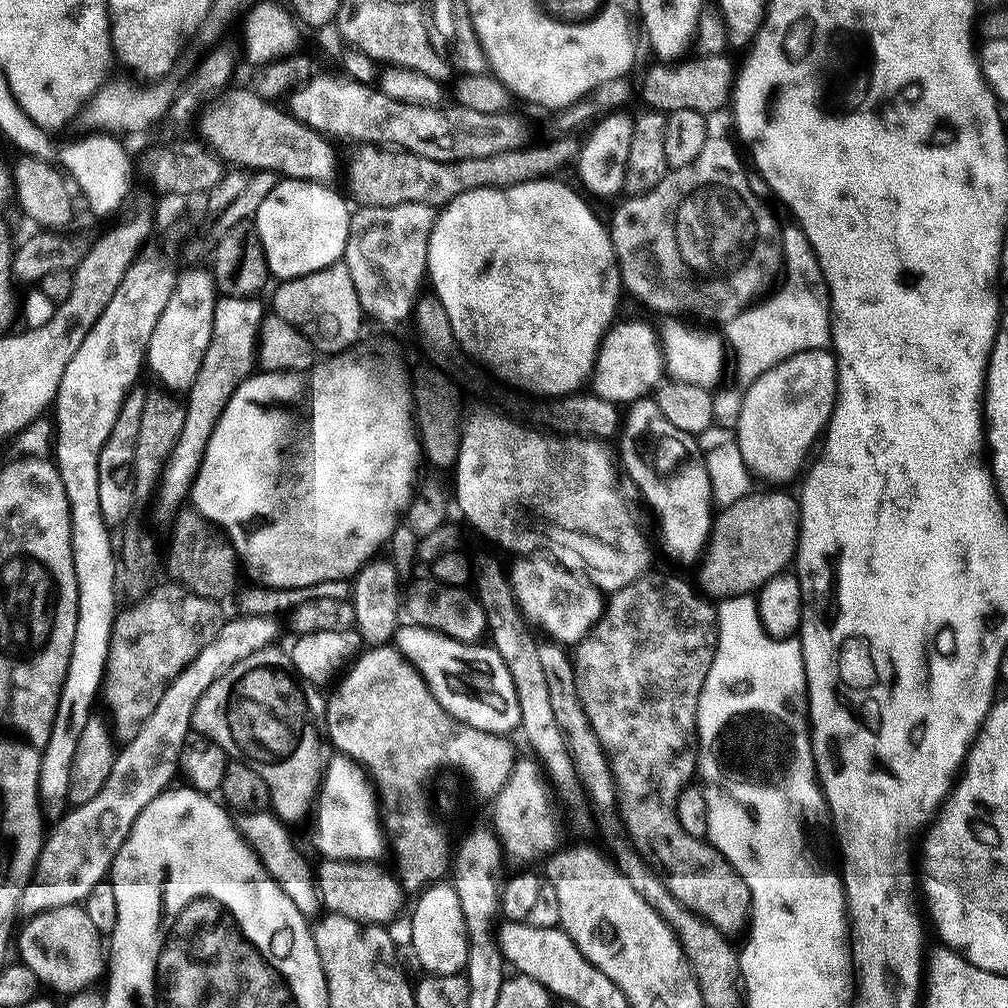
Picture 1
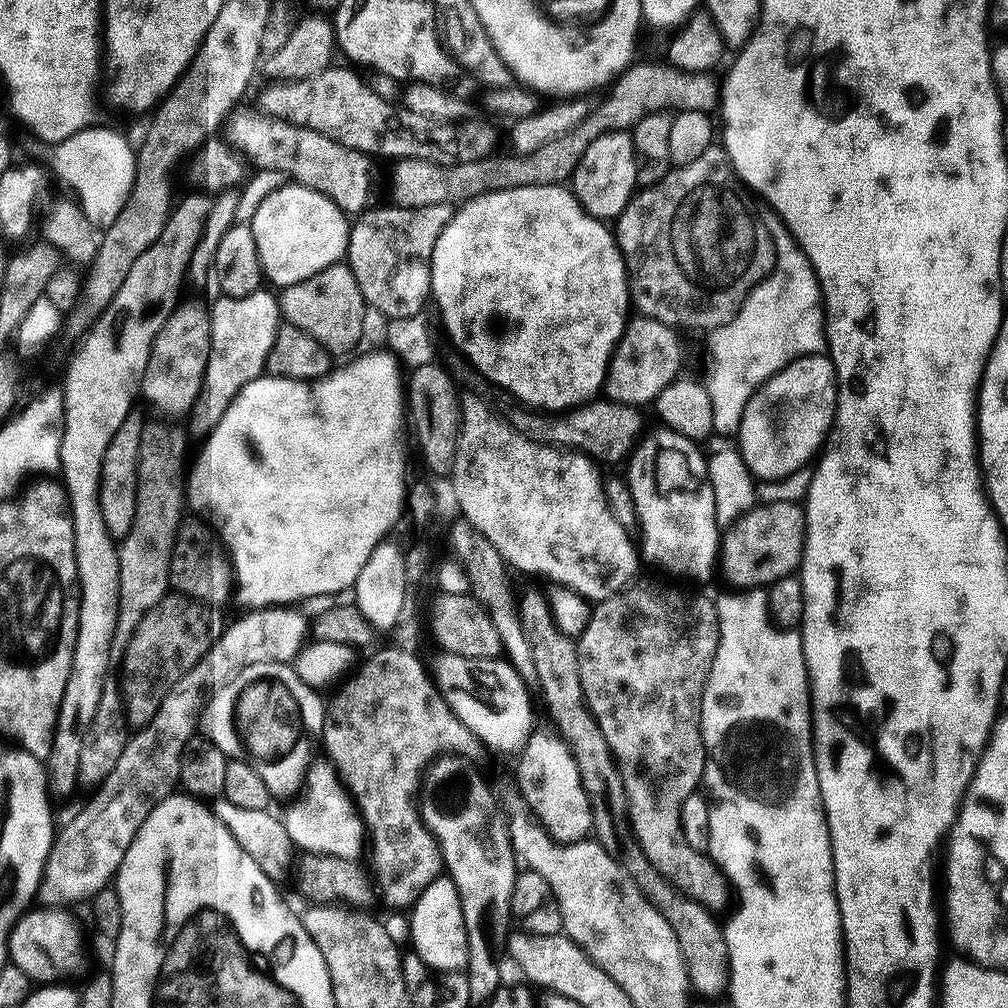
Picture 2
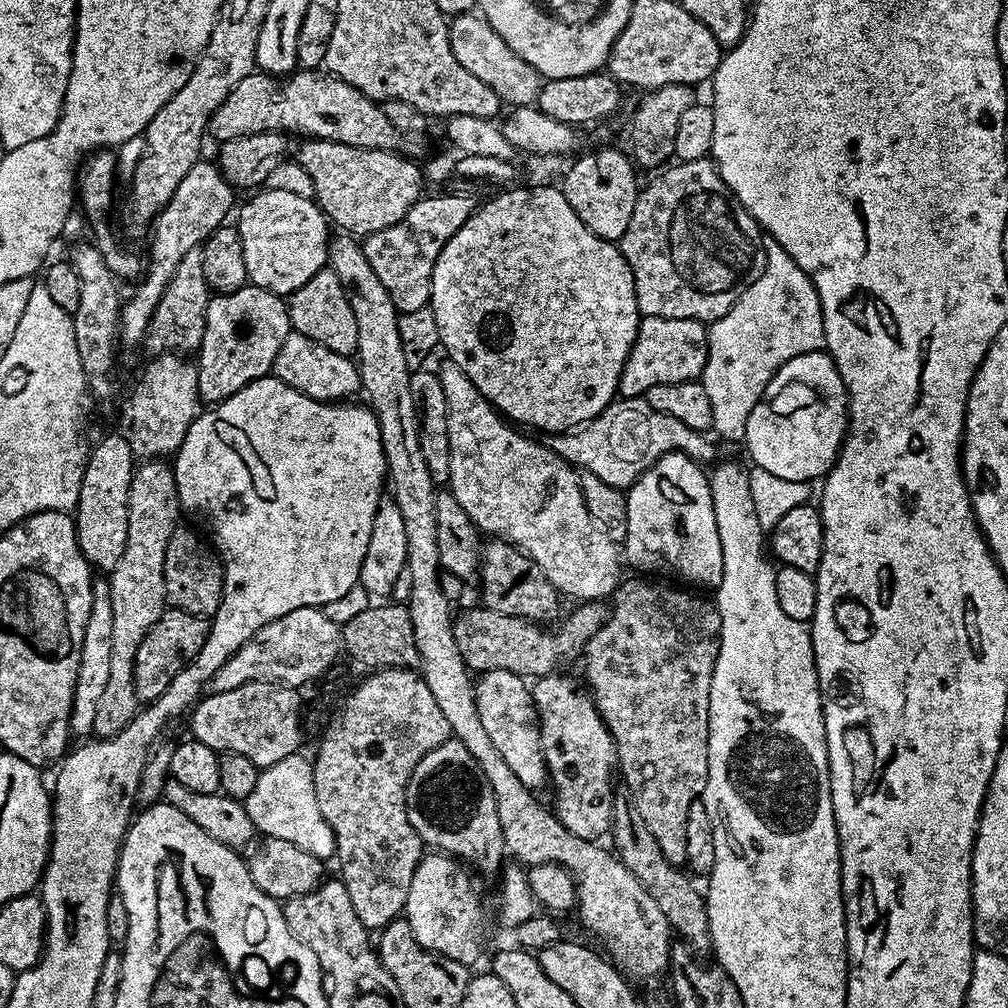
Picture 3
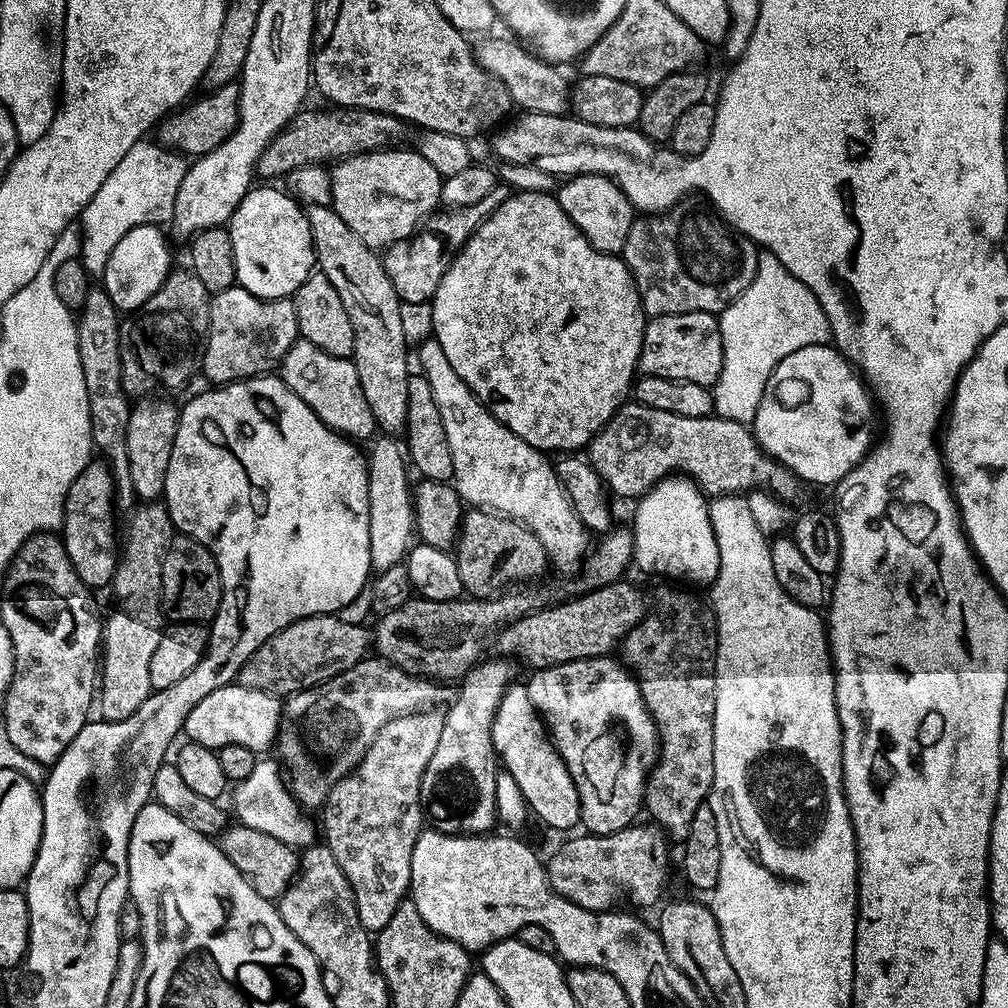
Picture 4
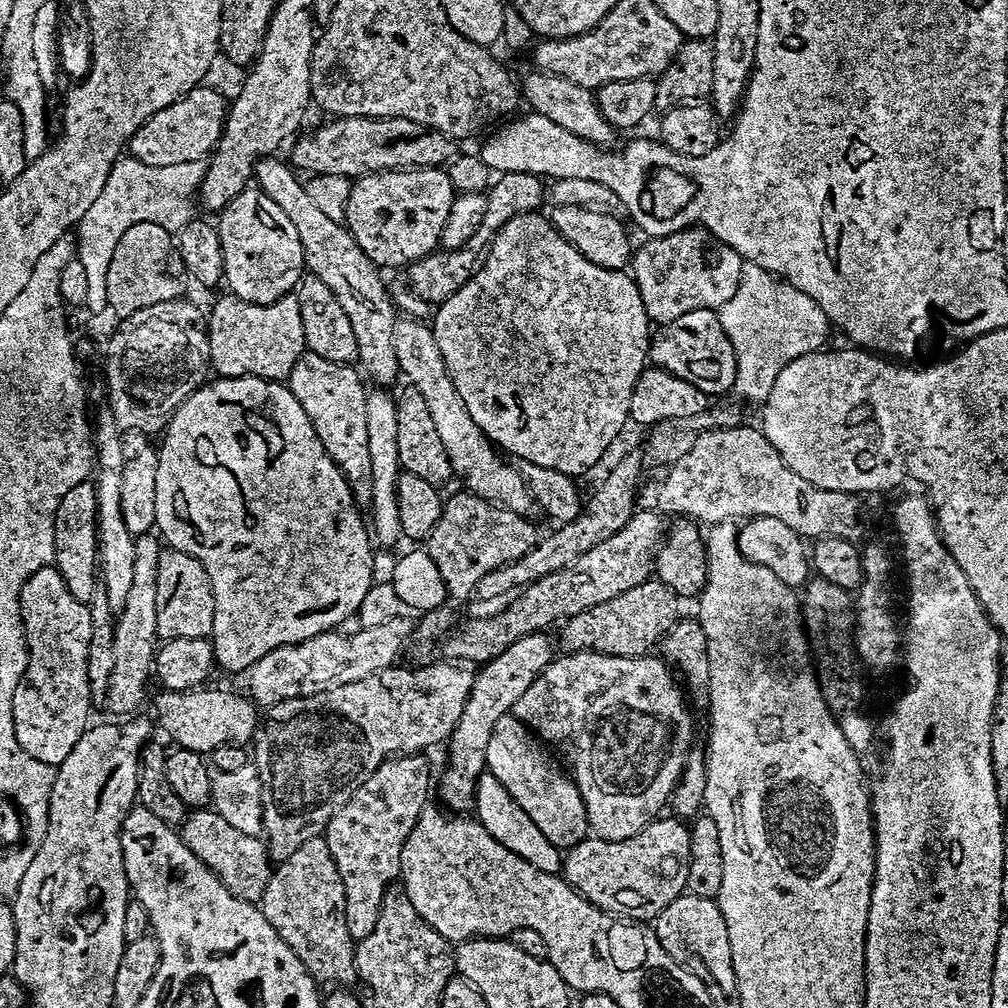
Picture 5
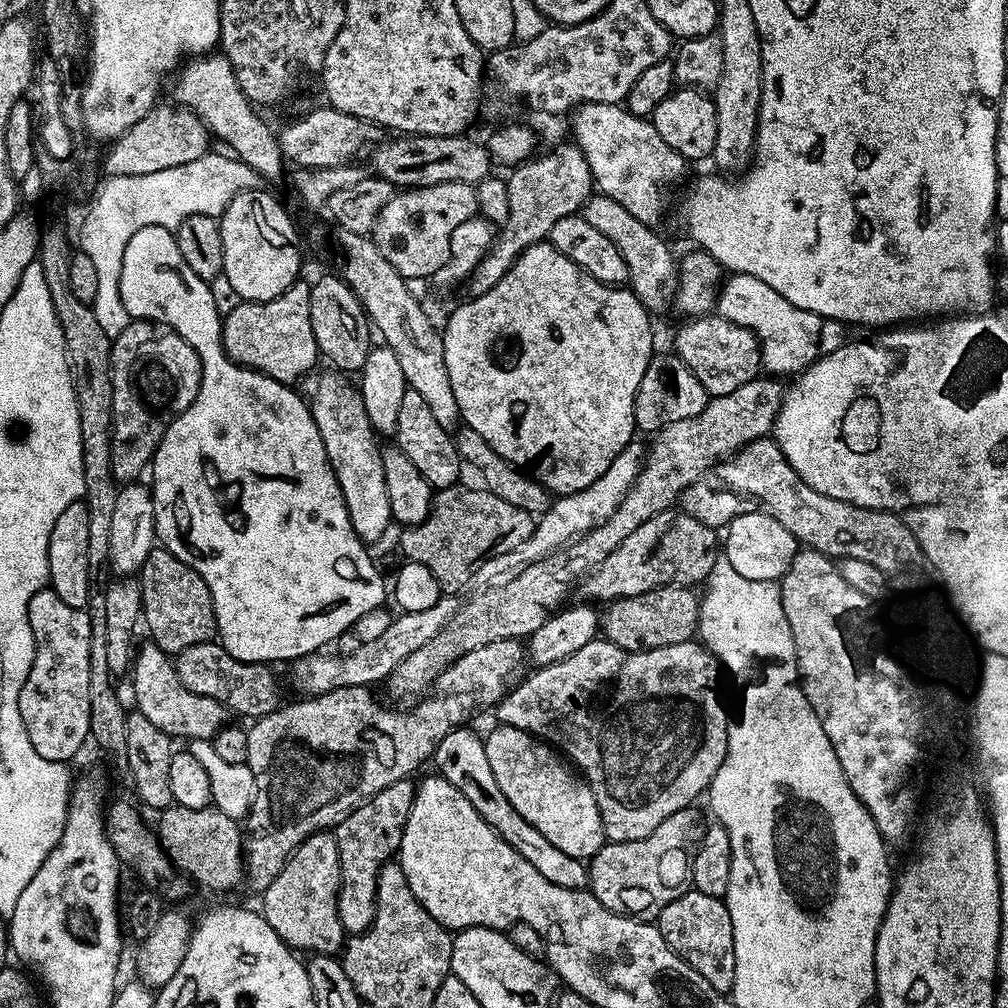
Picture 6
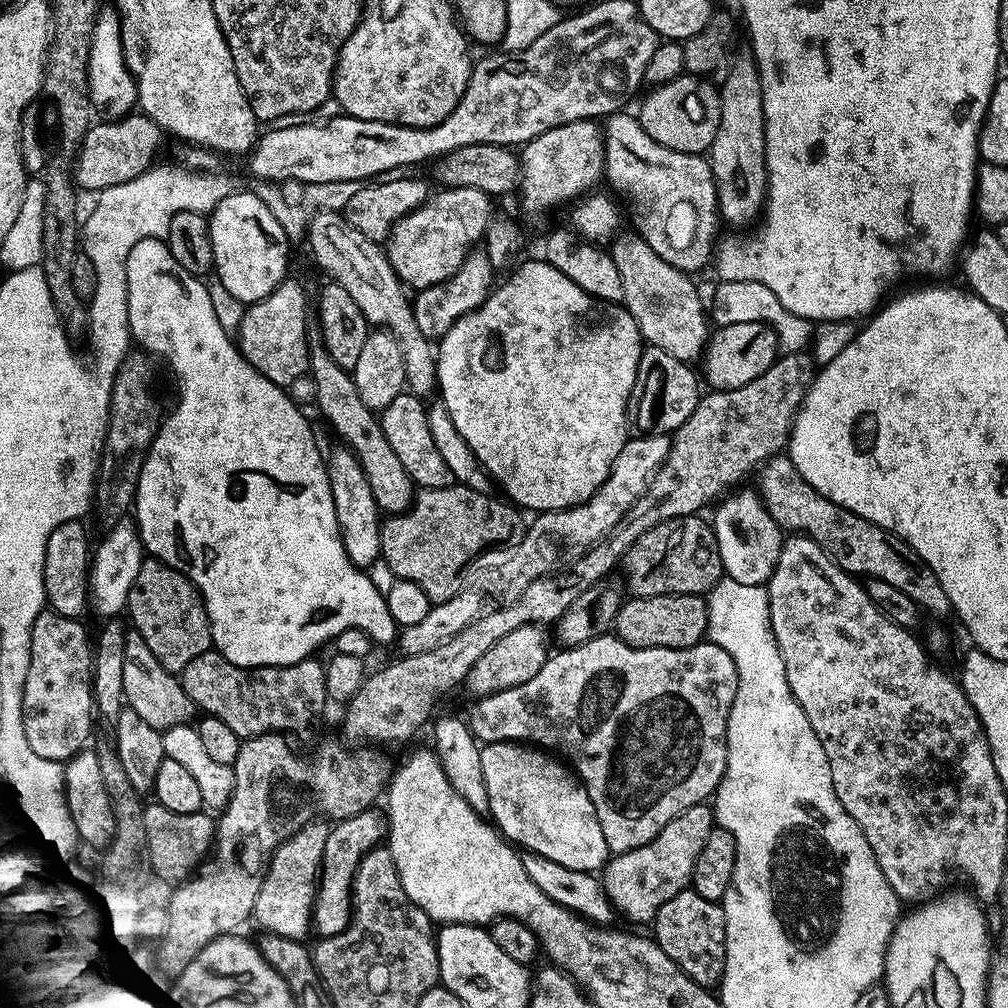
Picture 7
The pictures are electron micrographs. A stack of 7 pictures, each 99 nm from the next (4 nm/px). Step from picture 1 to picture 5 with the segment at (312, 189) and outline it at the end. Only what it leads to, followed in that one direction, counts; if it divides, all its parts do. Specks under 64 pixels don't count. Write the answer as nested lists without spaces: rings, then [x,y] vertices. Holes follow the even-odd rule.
[[[249,186],[235,196],[232,203],[219,213],[218,227],[224,255],[224,280],[232,287],[229,288],[231,295],[255,304],[272,304],[280,296],[289,295],[299,285],[306,269],[298,230],[294,228],[294,222],[286,218],[282,206],[278,206],[278,202],[260,191],[259,187]]]

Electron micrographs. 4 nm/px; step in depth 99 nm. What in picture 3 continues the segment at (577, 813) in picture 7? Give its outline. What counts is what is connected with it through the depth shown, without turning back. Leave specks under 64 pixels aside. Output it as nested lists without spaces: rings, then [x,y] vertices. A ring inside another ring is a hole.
[[[490,670],[475,681],[474,687],[482,726],[485,728],[486,734],[490,734],[490,742],[494,742],[494,746],[498,746],[498,754],[502,754],[502,758],[506,758],[510,770],[514,770],[514,774],[518,774],[518,778],[522,778],[526,787],[533,790],[540,790],[543,784],[545,787],[548,780],[548,767],[544,761],[544,755],[540,752],[540,722],[536,715],[536,703],[532,701],[532,694],[525,677],[515,676],[510,670]]]

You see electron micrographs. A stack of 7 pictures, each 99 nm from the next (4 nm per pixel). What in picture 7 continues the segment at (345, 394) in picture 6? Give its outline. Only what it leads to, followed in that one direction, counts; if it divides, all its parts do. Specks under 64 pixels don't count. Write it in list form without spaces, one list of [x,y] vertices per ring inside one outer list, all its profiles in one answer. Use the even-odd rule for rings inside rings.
[[[340,446],[333,456],[326,460],[328,477],[330,478],[330,490],[334,498],[334,514],[338,514],[338,526],[342,534],[342,546],[346,546],[346,554],[350,562],[361,570],[371,569],[375,560],[381,559],[380,555],[380,526],[382,513],[374,496],[374,490],[370,488],[370,482],[360,465],[360,459],[356,453],[347,447]]]

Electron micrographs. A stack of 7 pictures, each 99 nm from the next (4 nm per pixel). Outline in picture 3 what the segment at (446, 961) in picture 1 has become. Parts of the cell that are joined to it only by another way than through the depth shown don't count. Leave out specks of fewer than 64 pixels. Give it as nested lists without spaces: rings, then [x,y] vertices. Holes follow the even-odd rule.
[[[447,854],[428,855],[414,870],[403,915],[414,938],[426,950],[454,962],[475,965],[484,944],[484,908],[480,905],[476,884],[468,877],[469,869],[461,861]]]

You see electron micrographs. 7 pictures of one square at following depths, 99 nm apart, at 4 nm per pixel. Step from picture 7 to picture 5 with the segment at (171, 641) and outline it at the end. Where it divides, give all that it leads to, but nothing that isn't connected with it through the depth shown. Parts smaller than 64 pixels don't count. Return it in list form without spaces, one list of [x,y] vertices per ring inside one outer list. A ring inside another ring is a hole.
[[[165,547],[158,562],[158,637],[161,641],[174,638],[208,638],[212,635],[216,599],[214,586],[206,566],[197,558],[177,548]]]

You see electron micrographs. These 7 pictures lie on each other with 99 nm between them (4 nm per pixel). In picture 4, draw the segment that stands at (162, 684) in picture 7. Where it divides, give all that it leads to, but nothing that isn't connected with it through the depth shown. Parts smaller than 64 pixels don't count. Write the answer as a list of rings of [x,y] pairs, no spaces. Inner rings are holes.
[[[233,682],[214,690],[214,694],[202,698],[202,702],[198,702],[198,706],[194,706],[194,710],[190,710],[190,714],[184,722],[183,735],[191,743],[201,744],[213,750],[218,750],[222,746],[246,746],[254,753],[264,754],[267,753],[264,752],[267,748],[269,751],[276,743],[276,731],[280,728],[281,707],[281,701],[277,697],[271,696],[269,692],[254,690],[242,686],[238,682]]]

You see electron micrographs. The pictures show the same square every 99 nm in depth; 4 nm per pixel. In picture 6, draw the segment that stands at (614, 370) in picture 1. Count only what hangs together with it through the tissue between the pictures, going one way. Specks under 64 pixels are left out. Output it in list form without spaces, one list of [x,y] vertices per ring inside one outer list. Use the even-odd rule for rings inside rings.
[[[719,314],[698,316],[684,322],[676,332],[674,352],[686,362],[698,382],[702,382],[709,397],[730,394],[730,390],[738,390],[738,386],[757,379],[762,372],[756,335]]]

